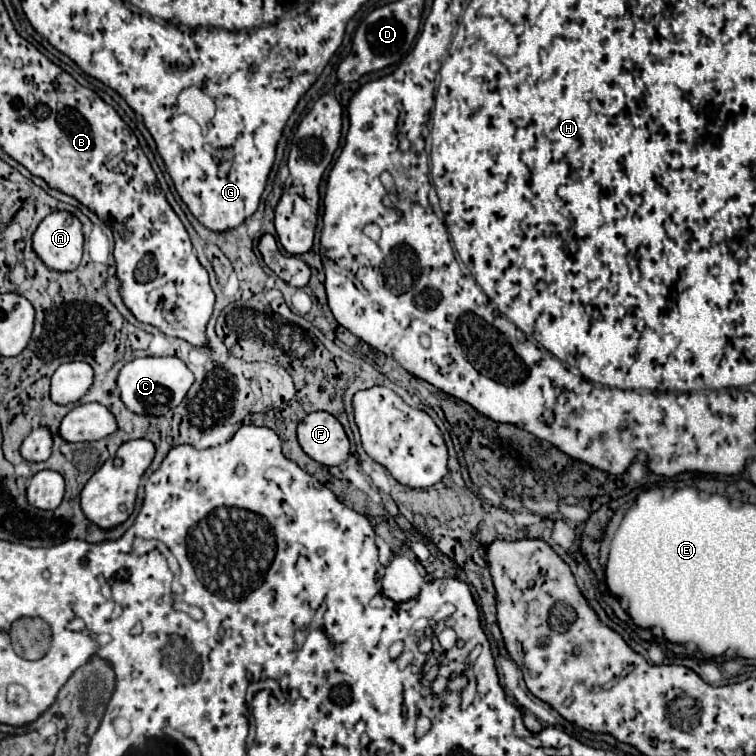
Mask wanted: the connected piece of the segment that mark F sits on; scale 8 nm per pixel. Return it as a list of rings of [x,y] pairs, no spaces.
[[[312,412],[298,426],[302,450],[324,466],[338,466],[350,454],[350,440],[330,412]]]

